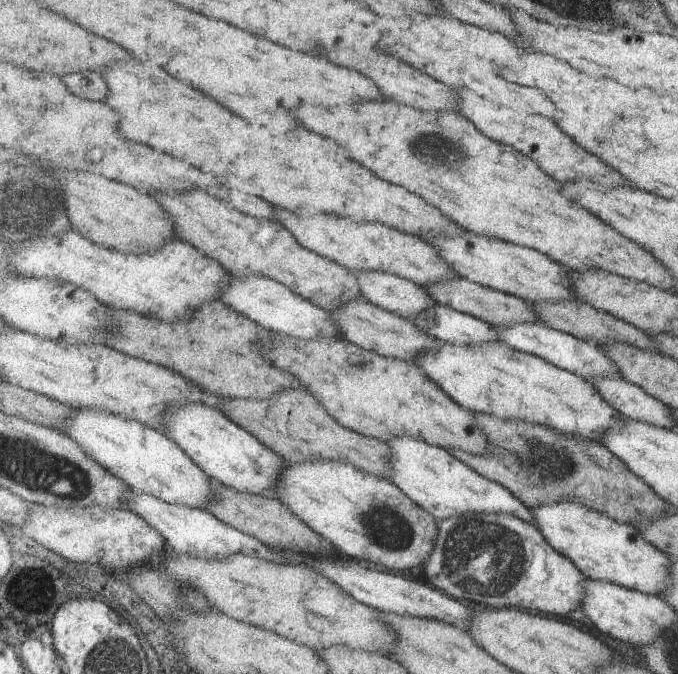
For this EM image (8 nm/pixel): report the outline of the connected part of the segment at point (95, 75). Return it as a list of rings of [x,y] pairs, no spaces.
[[[78,72],[61,78],[73,94],[87,100],[103,100],[109,94],[107,82],[103,80],[101,72]]]

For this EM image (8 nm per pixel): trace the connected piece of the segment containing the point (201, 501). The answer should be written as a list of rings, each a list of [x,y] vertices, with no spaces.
[[[91,408],[79,409],[79,414],[69,420],[67,428],[69,438],[79,442],[87,454],[103,462],[111,474],[123,478],[134,492],[199,509],[206,508],[216,497],[213,480],[164,431],[126,416]]]

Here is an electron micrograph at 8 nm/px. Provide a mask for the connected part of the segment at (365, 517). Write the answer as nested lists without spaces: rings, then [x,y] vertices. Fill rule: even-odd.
[[[301,462],[301,464],[295,464],[295,466],[289,464],[286,473],[283,474],[283,482],[281,486],[277,488],[276,497],[280,502],[288,507],[299,519],[302,519],[314,532],[317,532],[321,537],[324,537],[327,541],[330,541],[337,550],[339,550],[345,557],[349,557],[353,560],[359,560],[365,564],[371,564],[377,568],[383,568],[391,572],[403,572],[404,570],[413,570],[415,566],[423,568],[425,562],[431,558],[433,550],[435,550],[435,540],[437,540],[437,534],[439,534],[439,524],[437,519],[428,510],[425,510],[423,506],[410,500],[397,486],[388,479],[379,478],[373,476],[373,474],[365,474],[361,470],[357,470],[355,466],[350,464],[343,464],[343,462]]]

